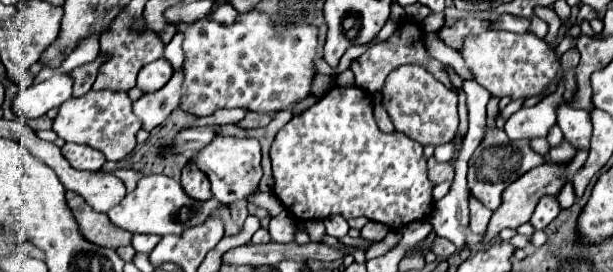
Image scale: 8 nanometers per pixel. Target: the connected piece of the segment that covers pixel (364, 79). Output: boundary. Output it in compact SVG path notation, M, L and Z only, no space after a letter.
M411 19L401 21L399 27L395 29L395 33L393 33L387 41L381 41L381 43L371 45L359 59L353 61L351 71L355 71L355 85L361 87L361 89L365 89L365 91L369 91L369 93L377 93L377 91L381 91L381 87L383 87L383 83L385 83L385 77L387 77L395 67L405 65L405 63L423 63L447 89L455 89L453 83L451 83L451 79L449 79L449 75L447 75L447 71L445 71L445 65L437 63L437 61L429 55L429 51L427 51L427 47L425 47L425 39L423 39L423 35L421 35L421 31L419 31L419 23L417 23L417 21L411 21Z

